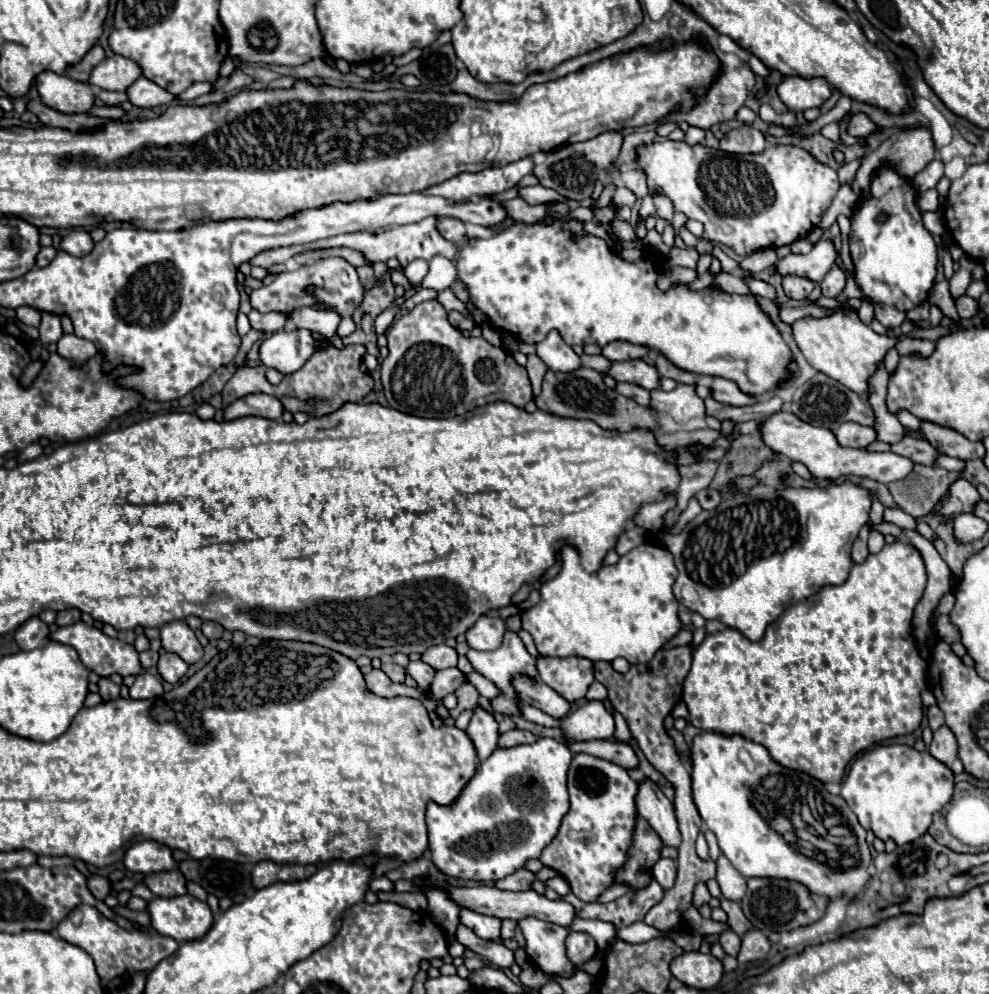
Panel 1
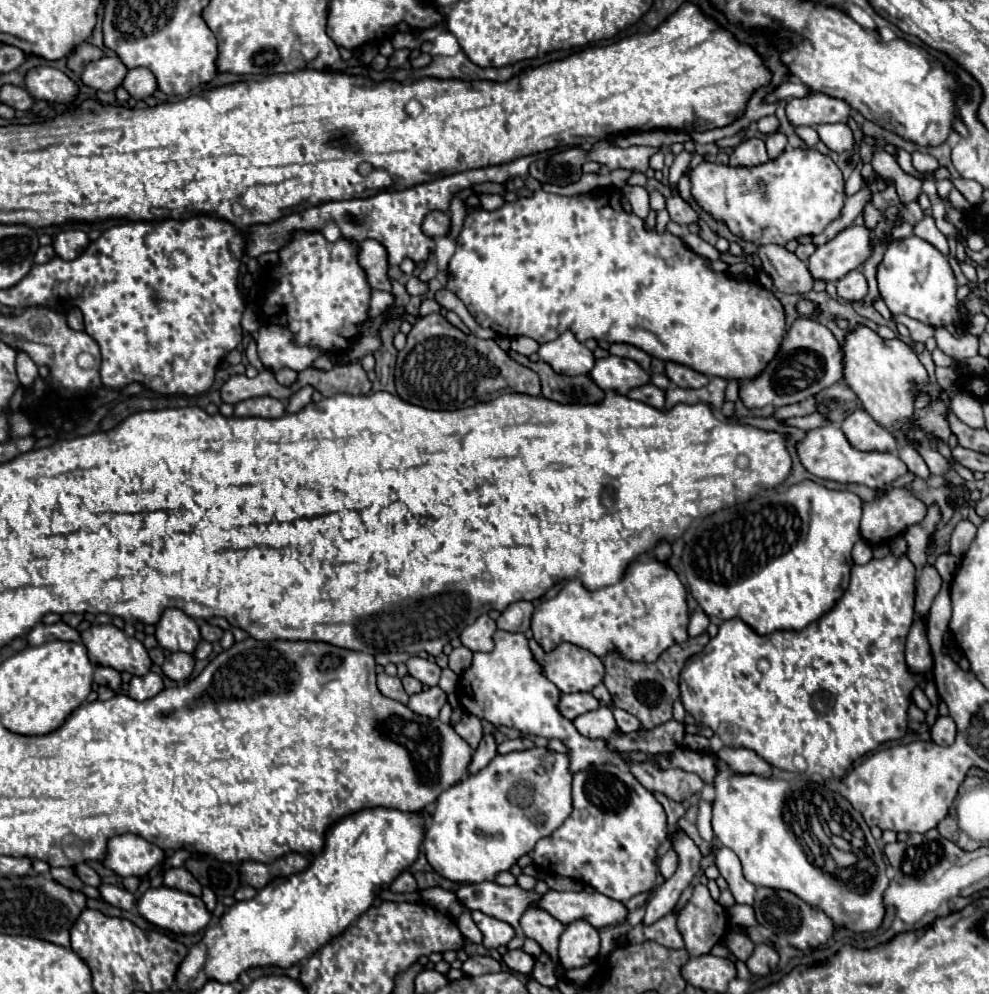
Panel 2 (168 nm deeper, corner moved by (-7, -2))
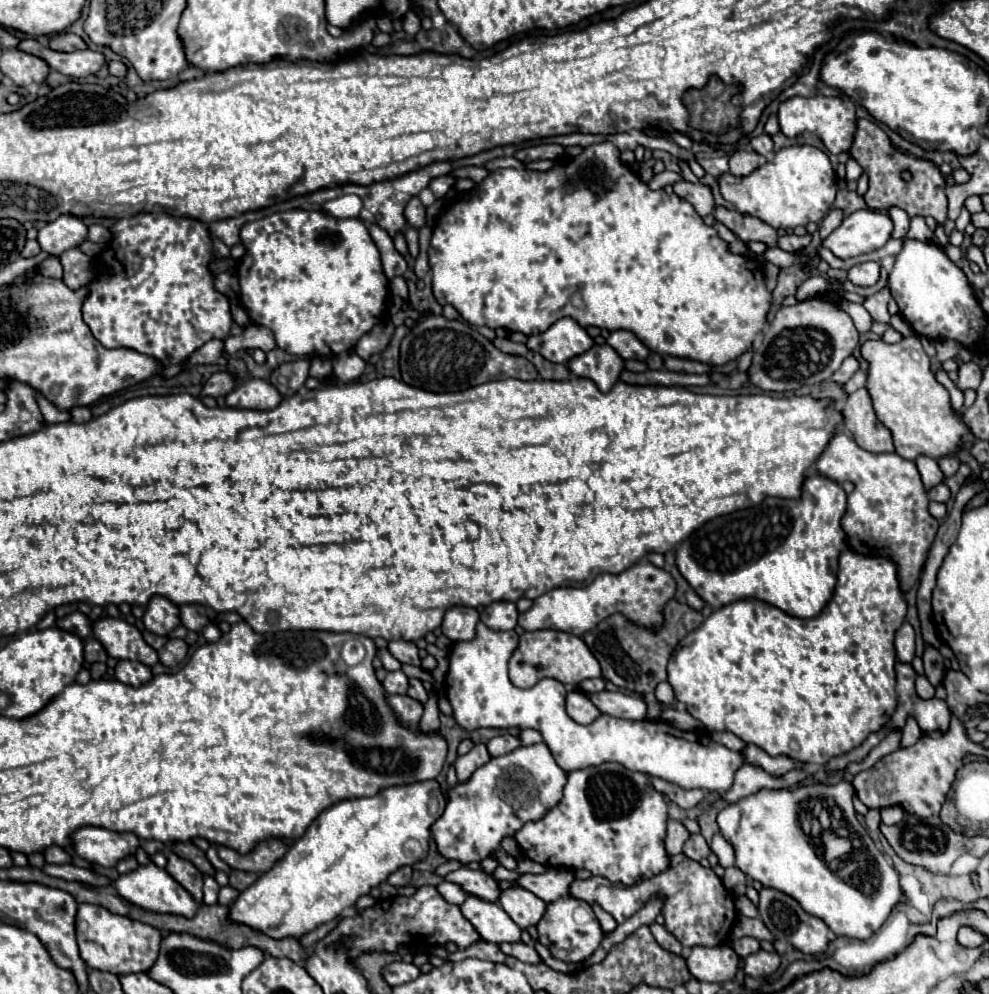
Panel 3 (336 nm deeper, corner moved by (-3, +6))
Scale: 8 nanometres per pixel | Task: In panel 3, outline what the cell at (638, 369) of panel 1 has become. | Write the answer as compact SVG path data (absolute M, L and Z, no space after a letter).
M595 345L591 347L591 351L577 355L569 363L569 369L577 377L591 379L603 393L607 393L617 383L625 365L613 347Z

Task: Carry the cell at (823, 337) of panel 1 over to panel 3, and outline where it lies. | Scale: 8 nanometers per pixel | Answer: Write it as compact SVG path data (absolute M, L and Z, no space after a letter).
M917 335L893 345L881 339L869 339L859 347L859 351L869 365L865 387L871 395L875 415L891 431L895 451L903 459L913 461L917 455L933 459L955 455L959 441L965 441L965 447L971 447L973 435L961 423L961 415L953 415L949 393L935 381L929 365L931 359L923 351Z

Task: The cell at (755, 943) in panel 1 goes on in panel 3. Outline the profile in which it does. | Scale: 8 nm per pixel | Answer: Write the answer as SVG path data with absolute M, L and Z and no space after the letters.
M759 949L757 953L753 953L745 959L745 973L751 977L771 975L777 967L779 967L779 953L777 951L769 953L765 949Z

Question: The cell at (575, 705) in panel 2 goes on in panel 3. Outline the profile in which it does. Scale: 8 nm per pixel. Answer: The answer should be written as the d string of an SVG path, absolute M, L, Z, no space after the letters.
M601 691L601 693L585 693L595 707L611 717L619 717L619 719L631 719L631 721L641 721L645 719L645 701L639 695L627 695L621 691Z

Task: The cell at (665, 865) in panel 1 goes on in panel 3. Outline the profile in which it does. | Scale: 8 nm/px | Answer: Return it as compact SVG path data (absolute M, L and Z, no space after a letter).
M669 819L669 825L667 825L667 837L665 837L665 851L669 857L673 855L679 855L681 849L683 849L683 843L687 841L689 833L685 831L685 827L679 823L679 821L673 821Z

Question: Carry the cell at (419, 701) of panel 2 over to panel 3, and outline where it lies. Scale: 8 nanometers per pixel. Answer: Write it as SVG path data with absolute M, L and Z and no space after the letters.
M389 695L387 699L403 725L407 727L419 725L419 719L423 715L423 705L417 699L411 699L407 695Z

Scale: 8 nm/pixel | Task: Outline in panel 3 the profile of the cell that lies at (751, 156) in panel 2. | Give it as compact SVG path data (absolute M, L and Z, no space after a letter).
M735 151L731 157L729 157L729 171L737 177L743 177L743 175L749 175L751 171L755 171L757 167L761 167L763 163L767 163L767 159L755 151Z

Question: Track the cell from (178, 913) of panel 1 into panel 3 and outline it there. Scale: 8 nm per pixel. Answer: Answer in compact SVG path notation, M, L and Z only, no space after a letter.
M149 863L145 867L139 865L135 871L121 875L115 881L115 889L119 891L119 895L125 901L129 901L145 911L153 911L153 913L171 913L171 915L181 915L181 917L191 919L191 917L195 917L195 913L199 909L199 905L195 903L191 893L185 887L181 887L165 869L159 869L153 863Z

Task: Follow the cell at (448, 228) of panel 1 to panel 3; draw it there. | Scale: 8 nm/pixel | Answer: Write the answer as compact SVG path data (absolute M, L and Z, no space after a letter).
M413 197L407 207L405 207L405 219L411 227L415 229L421 229L425 225L425 207L423 203L419 201L419 197Z

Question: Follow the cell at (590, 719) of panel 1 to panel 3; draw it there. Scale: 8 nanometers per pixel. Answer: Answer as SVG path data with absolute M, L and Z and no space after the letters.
M571 691L567 695L567 715L581 725L589 725L601 715L601 711L589 701L589 697L585 697L583 693Z

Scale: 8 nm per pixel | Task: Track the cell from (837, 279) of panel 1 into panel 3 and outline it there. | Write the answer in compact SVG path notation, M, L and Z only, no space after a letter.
M877 261L859 263L859 265L853 265L847 273L849 273L849 281L851 281L853 285L871 287L871 285L875 285L877 279L879 279L879 263L877 263Z

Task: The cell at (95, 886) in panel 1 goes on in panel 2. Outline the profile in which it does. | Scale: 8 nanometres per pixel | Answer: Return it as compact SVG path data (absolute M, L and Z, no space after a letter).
M87 863L75 865L73 871L75 871L75 875L77 875L83 883L87 883L87 885L91 885L91 887L99 887L99 885L101 885L101 877L99 877Z

